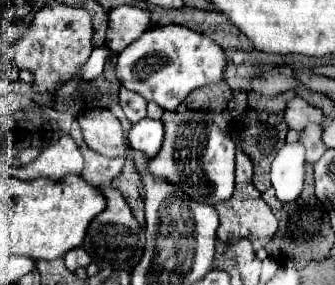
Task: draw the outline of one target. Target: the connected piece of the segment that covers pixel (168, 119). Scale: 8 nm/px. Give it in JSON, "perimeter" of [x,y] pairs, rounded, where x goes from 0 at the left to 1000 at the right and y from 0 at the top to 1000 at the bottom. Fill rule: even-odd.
{"perimeter":[[[516,386],[487,400],[487,442],[487,512],[475,540],[445,561],[445,611],[546,660],[564,695],[630,723],[690,695],[701,653],[701,498],[630,421],[630,407],[582,386]]]}

